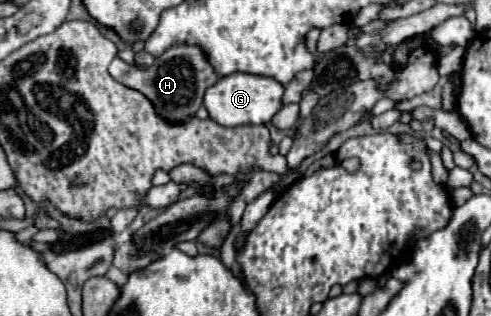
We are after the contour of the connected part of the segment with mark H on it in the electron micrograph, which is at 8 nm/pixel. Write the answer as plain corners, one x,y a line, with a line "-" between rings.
187,44
167,48
159,58
155,58
155,62
149,68
127,64
117,56
109,66
109,74
123,86
145,94
155,106
155,112
171,124
185,122
187,118
195,116
195,112
203,106
205,90
219,80
219,76
207,62
205,52
199,46
187,46

